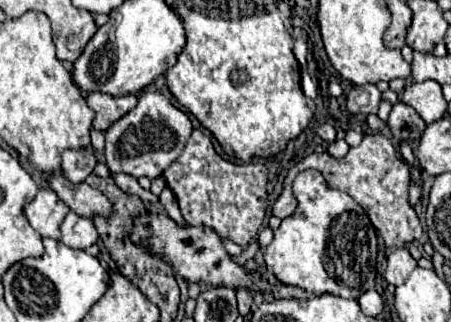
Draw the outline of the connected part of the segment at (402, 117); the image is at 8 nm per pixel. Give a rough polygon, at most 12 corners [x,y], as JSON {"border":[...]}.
{"border":[[401,101],[387,125],[399,141],[417,141],[425,121]]}

